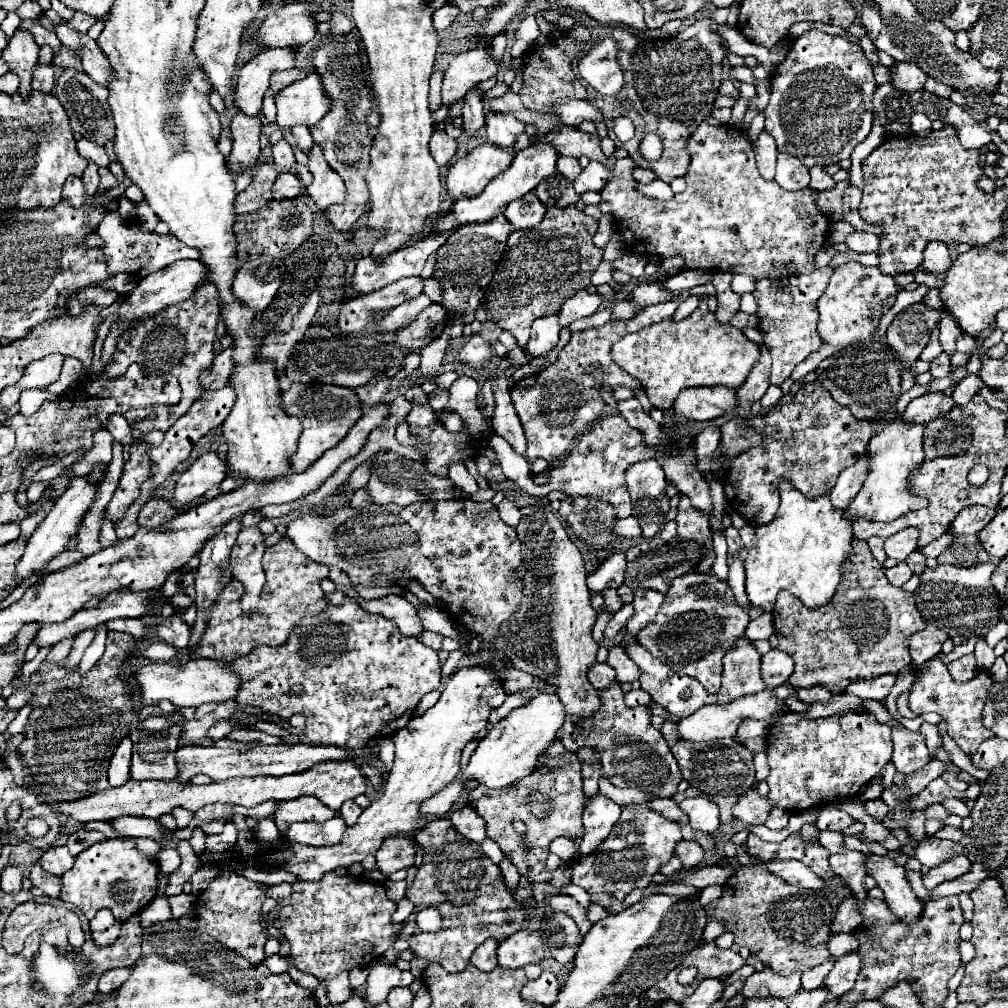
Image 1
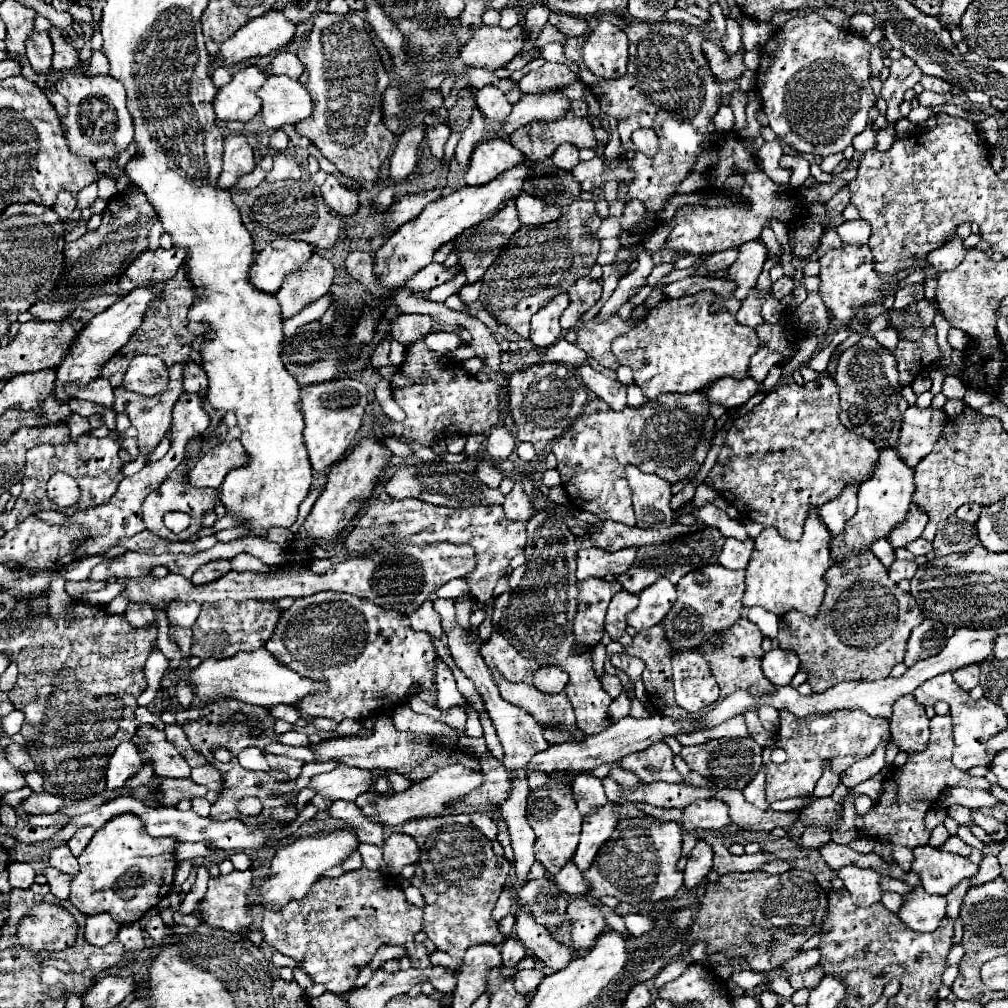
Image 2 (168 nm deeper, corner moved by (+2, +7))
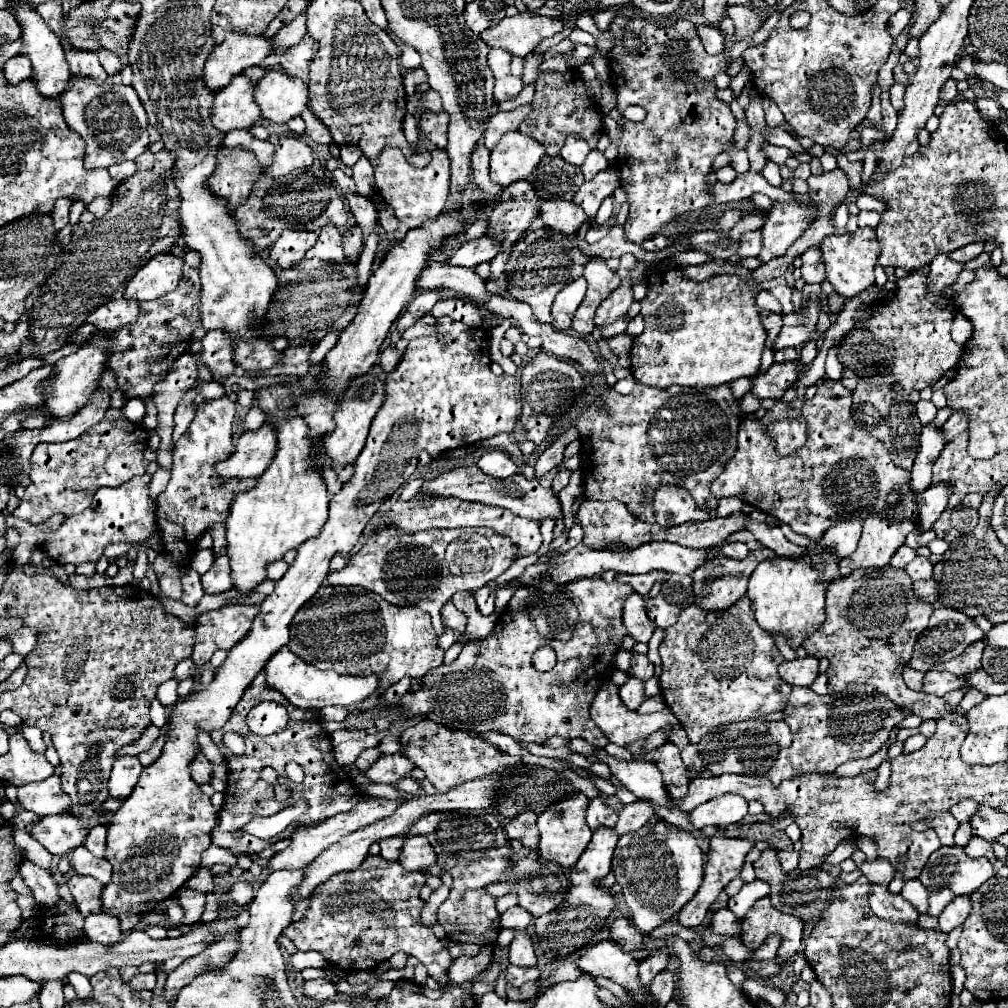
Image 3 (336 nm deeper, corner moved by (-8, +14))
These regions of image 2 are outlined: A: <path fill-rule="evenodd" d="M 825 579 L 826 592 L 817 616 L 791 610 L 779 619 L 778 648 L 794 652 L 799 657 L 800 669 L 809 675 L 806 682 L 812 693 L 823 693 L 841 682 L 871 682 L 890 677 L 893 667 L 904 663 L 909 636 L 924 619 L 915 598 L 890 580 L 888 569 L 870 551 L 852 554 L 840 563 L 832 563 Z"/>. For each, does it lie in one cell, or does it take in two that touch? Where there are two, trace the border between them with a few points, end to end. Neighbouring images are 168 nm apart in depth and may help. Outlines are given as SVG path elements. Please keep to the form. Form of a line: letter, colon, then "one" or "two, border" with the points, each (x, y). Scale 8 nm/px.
A: one

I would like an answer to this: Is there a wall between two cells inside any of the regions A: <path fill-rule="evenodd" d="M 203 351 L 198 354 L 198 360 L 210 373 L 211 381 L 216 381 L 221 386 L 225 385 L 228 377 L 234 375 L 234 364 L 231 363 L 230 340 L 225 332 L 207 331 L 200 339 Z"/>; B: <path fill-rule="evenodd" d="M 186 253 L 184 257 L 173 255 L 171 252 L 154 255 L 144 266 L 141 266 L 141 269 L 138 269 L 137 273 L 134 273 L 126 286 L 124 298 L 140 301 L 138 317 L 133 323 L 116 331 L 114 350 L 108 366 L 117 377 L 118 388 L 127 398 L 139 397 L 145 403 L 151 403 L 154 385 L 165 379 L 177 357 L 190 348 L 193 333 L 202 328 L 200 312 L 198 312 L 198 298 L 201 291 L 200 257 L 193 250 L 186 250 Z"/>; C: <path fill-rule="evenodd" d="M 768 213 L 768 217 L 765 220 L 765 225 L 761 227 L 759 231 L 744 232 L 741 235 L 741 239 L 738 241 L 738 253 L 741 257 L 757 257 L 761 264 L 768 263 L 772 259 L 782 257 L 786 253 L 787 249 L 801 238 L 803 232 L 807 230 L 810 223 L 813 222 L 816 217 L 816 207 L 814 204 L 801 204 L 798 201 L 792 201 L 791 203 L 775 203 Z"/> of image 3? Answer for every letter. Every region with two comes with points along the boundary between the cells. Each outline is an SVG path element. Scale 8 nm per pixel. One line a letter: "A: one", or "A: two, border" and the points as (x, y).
A: one
B: two, border (184, 257), (182, 273), (175, 287), (157, 298), (140, 302)
C: two, border (760, 230), (761, 247), (757, 256)

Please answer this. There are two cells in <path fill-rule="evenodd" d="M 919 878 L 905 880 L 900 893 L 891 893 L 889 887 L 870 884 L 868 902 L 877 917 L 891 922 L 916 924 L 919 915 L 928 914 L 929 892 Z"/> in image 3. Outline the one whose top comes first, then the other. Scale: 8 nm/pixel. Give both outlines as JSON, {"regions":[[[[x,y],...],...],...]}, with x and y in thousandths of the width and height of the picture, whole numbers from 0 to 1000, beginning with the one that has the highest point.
{"regions":[[[[912,871],[898,873],[895,884],[893,885],[899,894],[902,894],[914,908],[921,907],[922,885]]],[[[863,877],[860,887],[861,895],[870,910],[881,912],[884,915],[901,915],[909,917],[912,904],[894,889],[894,886],[884,886],[882,880],[873,877]]]]}

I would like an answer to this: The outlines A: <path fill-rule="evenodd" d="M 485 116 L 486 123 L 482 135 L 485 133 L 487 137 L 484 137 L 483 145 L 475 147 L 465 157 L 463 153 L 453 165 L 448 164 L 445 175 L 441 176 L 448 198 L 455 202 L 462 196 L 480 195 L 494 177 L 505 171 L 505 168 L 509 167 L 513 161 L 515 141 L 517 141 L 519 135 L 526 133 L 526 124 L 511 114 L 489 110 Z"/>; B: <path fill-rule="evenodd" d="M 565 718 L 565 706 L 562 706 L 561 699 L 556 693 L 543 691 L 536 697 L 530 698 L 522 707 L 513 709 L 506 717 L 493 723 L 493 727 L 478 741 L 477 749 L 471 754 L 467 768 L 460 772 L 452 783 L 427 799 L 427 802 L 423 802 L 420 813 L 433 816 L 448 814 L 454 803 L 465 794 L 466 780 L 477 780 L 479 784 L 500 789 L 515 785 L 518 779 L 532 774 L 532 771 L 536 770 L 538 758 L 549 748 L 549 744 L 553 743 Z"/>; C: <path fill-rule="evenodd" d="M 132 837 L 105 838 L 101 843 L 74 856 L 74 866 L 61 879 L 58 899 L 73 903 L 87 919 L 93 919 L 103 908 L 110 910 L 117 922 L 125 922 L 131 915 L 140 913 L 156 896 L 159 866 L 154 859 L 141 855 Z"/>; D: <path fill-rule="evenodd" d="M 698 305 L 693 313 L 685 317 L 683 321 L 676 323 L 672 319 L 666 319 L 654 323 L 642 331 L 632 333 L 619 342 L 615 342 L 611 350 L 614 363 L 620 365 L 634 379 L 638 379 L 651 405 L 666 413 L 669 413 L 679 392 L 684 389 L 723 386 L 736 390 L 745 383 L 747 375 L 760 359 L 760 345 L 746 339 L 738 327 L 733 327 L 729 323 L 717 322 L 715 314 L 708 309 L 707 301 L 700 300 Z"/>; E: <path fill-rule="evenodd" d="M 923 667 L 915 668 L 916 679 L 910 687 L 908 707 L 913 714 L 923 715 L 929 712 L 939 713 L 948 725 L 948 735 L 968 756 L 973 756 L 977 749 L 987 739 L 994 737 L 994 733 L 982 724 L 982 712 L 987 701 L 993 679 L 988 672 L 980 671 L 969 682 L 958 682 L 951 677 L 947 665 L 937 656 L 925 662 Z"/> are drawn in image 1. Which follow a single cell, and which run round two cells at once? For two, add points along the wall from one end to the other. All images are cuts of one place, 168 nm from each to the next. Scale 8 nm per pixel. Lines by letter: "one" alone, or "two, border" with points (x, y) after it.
A: two, border (484, 140), (498, 146), (512, 151)
B: one
C: one
D: one
E: one

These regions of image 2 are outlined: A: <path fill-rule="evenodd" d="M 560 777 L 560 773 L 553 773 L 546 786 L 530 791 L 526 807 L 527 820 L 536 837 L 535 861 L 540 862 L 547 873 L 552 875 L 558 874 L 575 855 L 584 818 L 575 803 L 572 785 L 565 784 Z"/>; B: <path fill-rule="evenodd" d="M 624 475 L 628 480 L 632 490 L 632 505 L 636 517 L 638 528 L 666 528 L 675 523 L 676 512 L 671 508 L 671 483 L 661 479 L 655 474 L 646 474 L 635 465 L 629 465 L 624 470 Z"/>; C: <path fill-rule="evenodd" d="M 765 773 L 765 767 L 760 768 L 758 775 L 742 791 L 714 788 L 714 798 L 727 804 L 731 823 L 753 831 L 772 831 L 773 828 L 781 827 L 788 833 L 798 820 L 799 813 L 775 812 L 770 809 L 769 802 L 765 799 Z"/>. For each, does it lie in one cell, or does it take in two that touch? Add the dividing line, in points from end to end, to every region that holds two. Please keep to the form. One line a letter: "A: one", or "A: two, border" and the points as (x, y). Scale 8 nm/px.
A: one
B: one
C: two, border (742, 791), (742, 796), (747, 801), (763, 810), (769, 809)

